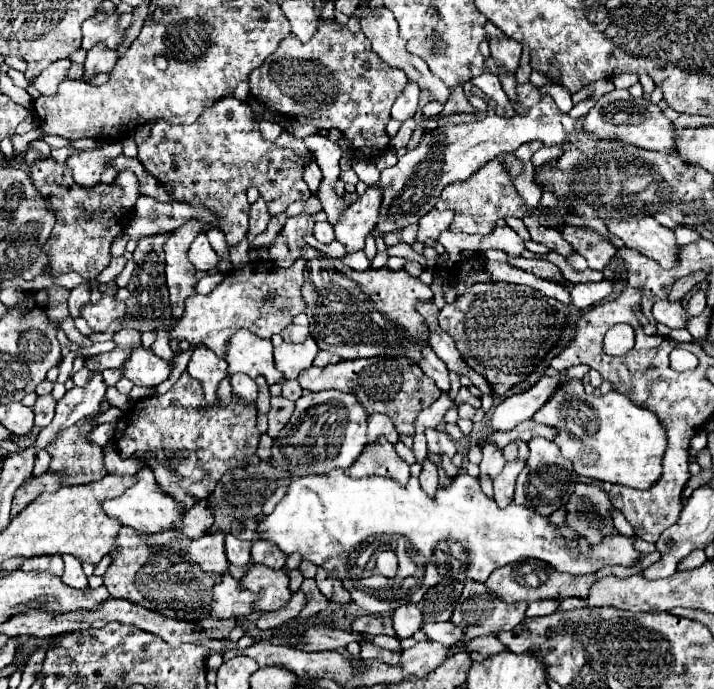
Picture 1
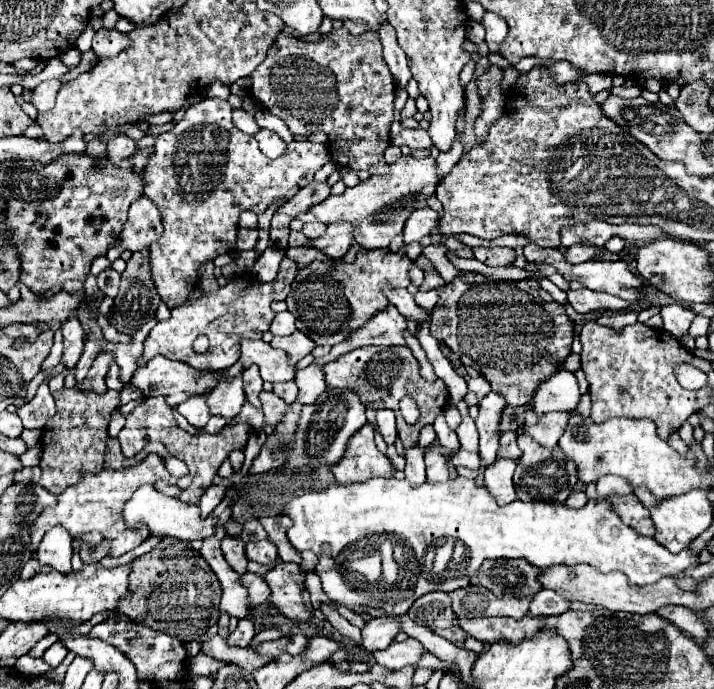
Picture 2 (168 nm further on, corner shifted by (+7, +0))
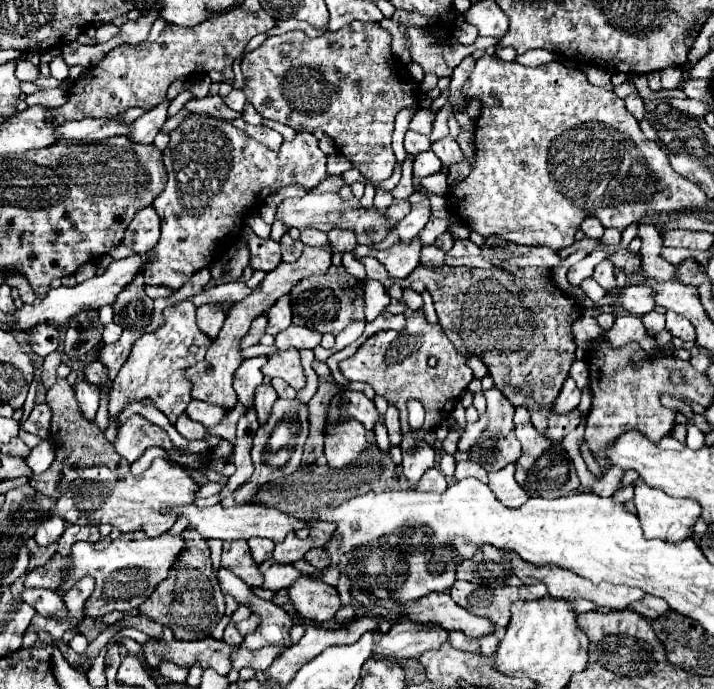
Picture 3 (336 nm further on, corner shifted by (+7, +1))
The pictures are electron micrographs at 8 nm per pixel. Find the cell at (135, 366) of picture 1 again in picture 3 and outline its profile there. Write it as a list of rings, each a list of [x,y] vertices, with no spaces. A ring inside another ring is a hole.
[[[330,245],[328,247],[306,247],[302,257],[294,263],[280,263],[276,269],[268,271],[266,277],[262,279],[262,283],[248,295],[244,297],[242,301],[234,303],[234,307],[230,309],[226,321],[224,321],[224,327],[218,335],[218,339],[210,345],[208,349],[208,357],[202,361],[202,363],[196,363],[194,367],[190,367],[186,371],[188,379],[192,381],[192,399],[198,399],[198,401],[206,401],[206,403],[212,403],[212,405],[218,405],[226,411],[232,411],[238,403],[236,399],[236,393],[232,389],[232,379],[234,379],[234,371],[242,365],[242,349],[240,349],[240,341],[242,337],[248,333],[252,321],[260,315],[264,315],[282,295],[290,293],[292,287],[296,283],[300,283],[304,277],[310,277],[310,275],[322,275],[326,273],[326,269],[332,265],[332,249]]]

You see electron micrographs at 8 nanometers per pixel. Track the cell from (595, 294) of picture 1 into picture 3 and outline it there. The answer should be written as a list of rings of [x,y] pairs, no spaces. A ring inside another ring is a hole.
[[[636,285],[636,287],[624,287],[624,289],[614,289],[612,291],[618,297],[618,303],[622,309],[634,315],[646,315],[654,311],[656,303],[652,301],[652,289],[648,285]]]

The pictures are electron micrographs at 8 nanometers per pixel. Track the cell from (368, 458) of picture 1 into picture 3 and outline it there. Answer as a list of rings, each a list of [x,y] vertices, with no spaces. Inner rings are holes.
[[[352,419],[330,425],[324,431],[324,455],[328,459],[328,467],[340,469],[356,461],[358,455],[366,449],[366,435],[366,429]]]

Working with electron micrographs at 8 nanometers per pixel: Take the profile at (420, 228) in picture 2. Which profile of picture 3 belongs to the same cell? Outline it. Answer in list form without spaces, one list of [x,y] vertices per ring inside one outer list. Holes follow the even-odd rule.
[[[424,199],[424,201],[412,203],[410,213],[396,223],[396,233],[400,235],[400,241],[402,243],[412,241],[428,223],[428,219],[430,219],[430,201]]]

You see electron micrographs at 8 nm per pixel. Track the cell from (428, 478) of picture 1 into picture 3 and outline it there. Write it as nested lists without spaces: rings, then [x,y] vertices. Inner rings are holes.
[[[404,435],[402,439],[402,467],[404,467],[404,475],[412,485],[418,485],[420,477],[434,467],[436,463],[436,451],[432,445],[428,445],[422,437],[412,437],[412,435]]]

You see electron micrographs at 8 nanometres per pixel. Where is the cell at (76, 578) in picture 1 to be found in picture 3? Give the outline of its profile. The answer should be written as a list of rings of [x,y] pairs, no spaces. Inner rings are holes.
[[[48,515],[48,521],[44,521],[44,525],[40,525],[40,529],[36,529],[36,543],[46,547],[50,543],[54,543],[66,529],[66,521],[58,515]]]

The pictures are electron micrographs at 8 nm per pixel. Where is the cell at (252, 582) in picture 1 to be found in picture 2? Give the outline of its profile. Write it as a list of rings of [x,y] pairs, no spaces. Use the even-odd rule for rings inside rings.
[[[280,562],[264,574],[264,580],[270,586],[270,604],[276,606],[286,618],[304,622],[312,616],[302,600],[304,574],[300,574],[298,564]]]

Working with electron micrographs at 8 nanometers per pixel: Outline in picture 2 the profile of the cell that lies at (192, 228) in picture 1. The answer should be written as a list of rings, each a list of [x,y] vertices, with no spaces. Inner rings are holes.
[[[204,98],[202,102],[186,108],[184,118],[168,132],[156,136],[152,154],[144,166],[144,196],[148,196],[162,214],[164,232],[150,246],[150,268],[162,302],[168,308],[184,304],[188,294],[198,284],[198,268],[206,260],[214,260],[220,254],[236,250],[238,216],[242,210],[252,210],[258,216],[268,210],[276,200],[290,200],[296,192],[312,182],[314,172],[330,160],[330,150],[324,144],[312,140],[294,140],[278,160],[266,158],[254,136],[240,132],[232,122],[232,106],[220,98]]]

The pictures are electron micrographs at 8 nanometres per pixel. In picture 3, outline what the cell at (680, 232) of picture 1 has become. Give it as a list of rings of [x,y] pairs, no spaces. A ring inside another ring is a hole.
[[[586,217],[586,219],[580,223],[580,231],[582,231],[586,237],[598,239],[598,237],[602,237],[604,227],[602,227],[602,223],[600,223],[596,217]]]

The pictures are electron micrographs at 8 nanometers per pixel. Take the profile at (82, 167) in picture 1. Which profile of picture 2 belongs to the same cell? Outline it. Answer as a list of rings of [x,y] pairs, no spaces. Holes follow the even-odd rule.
[[[118,136],[114,140],[108,142],[108,150],[106,150],[106,158],[110,162],[120,162],[124,158],[128,158],[130,154],[136,152],[136,146],[134,146],[134,140],[126,138],[126,136]]]

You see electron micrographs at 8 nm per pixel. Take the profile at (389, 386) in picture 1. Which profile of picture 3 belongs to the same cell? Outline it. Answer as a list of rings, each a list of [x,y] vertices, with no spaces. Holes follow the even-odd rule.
[[[414,313],[406,317],[404,329],[400,331],[388,329],[372,335],[366,343],[360,345],[360,349],[350,359],[340,363],[340,371],[348,381],[362,381],[372,385],[376,395],[382,395],[390,405],[394,405],[400,411],[404,435],[410,433],[422,435],[436,429],[442,419],[448,419],[456,399],[472,381],[472,369],[466,363],[468,359],[456,351],[456,347],[450,343],[444,329],[440,327],[440,323],[432,325],[426,321],[424,315]],[[430,357],[436,357],[438,361],[434,367],[428,365]],[[408,399],[418,399],[426,409],[426,421],[420,427],[420,431],[414,431],[408,425],[406,413]]]

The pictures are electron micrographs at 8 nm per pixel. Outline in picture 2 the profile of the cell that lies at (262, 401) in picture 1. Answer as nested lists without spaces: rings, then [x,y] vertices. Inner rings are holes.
[[[250,366],[248,370],[242,372],[242,380],[244,380],[244,392],[246,392],[246,400],[254,406],[260,406],[260,398],[258,394],[262,392],[262,378],[258,374],[258,366]]]

